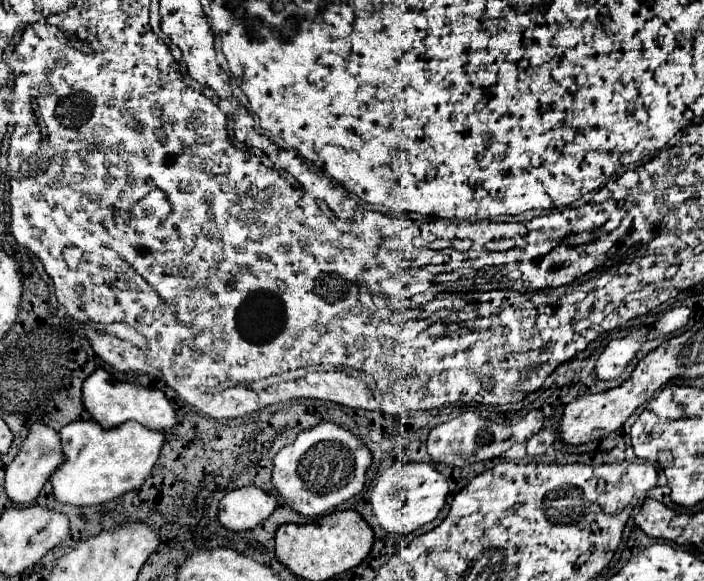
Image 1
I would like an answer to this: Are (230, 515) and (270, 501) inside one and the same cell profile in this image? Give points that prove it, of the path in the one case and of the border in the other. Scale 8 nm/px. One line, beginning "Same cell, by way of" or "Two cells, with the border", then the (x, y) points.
Same cell, by way of (249, 508)

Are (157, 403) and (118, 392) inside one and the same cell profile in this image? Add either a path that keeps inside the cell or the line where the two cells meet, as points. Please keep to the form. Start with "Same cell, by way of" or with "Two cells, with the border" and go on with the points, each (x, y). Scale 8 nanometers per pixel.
Same cell, by way of (136, 407)

